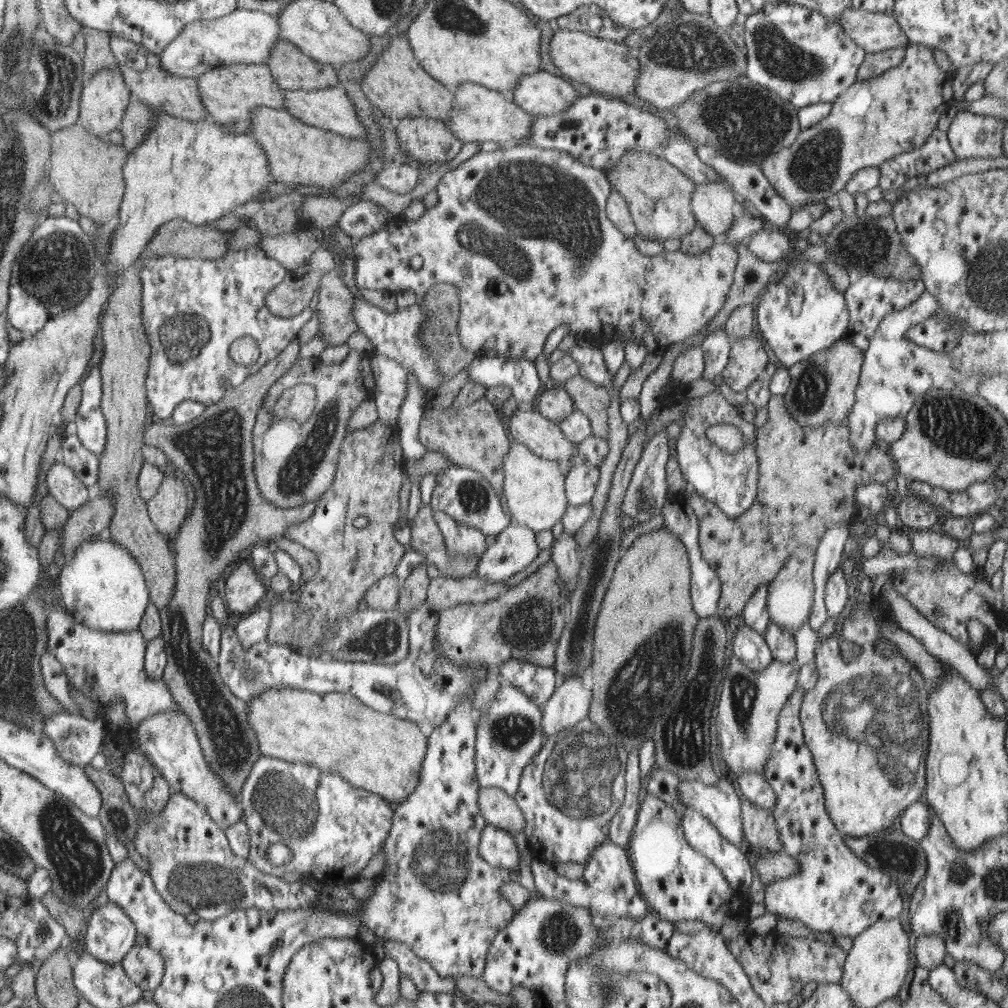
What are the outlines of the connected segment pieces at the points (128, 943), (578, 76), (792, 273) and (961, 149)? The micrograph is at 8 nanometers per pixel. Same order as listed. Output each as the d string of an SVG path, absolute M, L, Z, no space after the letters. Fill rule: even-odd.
M105 900L94 909L87 921L86 951L105 963L122 963L128 952L135 948L137 930L124 909Z
M554 25L548 52L554 66L562 72L564 78L573 83L586 84L590 89L599 90L609 97L635 92L641 63L639 57L634 57L630 47L623 42L602 39L580 31L569 31Z
M792 261L784 265L784 271L782 280L774 279L762 290L762 300L755 313L758 328L772 348L774 359L789 370L801 360L827 350L844 338L849 325L849 311L844 294L835 289L820 264Z
M959 111L947 131L956 158L998 158L1005 154L1003 132L1007 120Z

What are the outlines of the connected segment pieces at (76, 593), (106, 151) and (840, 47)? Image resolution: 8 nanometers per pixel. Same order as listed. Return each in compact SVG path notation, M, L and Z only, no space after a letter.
M107 532L85 540L76 549L75 555L70 560L66 560L62 572L59 574L59 589L66 611L71 613L76 621L87 625L88 628L113 633L138 630L142 624L143 616L151 604L150 589L147 587L143 569L140 568L131 552L113 541Z
M80 124L61 128L51 133L51 158L48 162L49 180L65 200L73 204L77 212L94 223L105 224L118 216L126 184L123 164L129 153L122 145L99 138Z
M778 2L752 13L744 23L747 78L796 108L833 103L858 80L857 72L866 52L844 33L836 18L829 19L799 4Z

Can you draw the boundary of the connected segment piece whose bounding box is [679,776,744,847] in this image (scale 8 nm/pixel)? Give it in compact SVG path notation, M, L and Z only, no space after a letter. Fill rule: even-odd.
M726 776L714 786L700 781L680 781L680 797L686 806L693 806L705 817L716 822L719 832L742 847L743 817L740 793L730 776Z

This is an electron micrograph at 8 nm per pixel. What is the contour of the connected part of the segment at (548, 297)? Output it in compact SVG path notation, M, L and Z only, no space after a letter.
M530 144L501 148L494 152L481 150L460 163L454 170L444 174L435 189L439 196L439 203L435 207L426 209L418 220L400 220L400 224L384 225L378 232L354 242L354 250L350 251L354 261L354 281L360 289L383 290L389 294L414 290L418 298L423 298L427 290L437 283L454 285L460 291L459 339L476 356L485 356L488 350L496 350L498 356L513 359L522 357L535 361L541 355L548 334L557 326L566 325L571 335L590 335L592 342L599 346L618 338L623 346L626 343L636 343L647 348L648 356L659 358L668 346L676 342L681 343L686 338L694 336L707 322L716 317L716 314L723 308L733 284L739 255L734 247L723 241L718 241L707 252L698 256L686 256L680 250L670 260L656 261L643 256L638 251L633 238L627 237L627 234L616 229L613 221L607 216L607 200L612 190L605 171L582 164L567 152L560 152L554 148L538 148Z

